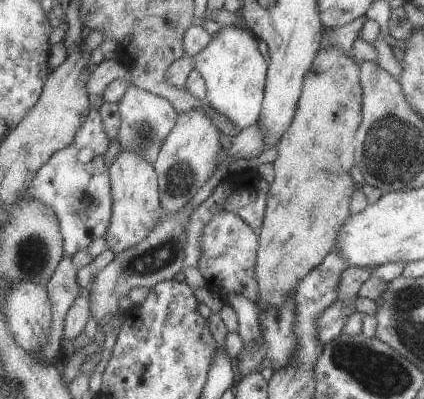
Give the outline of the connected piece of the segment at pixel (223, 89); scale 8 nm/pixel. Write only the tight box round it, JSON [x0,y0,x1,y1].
[192,25,267,130]

